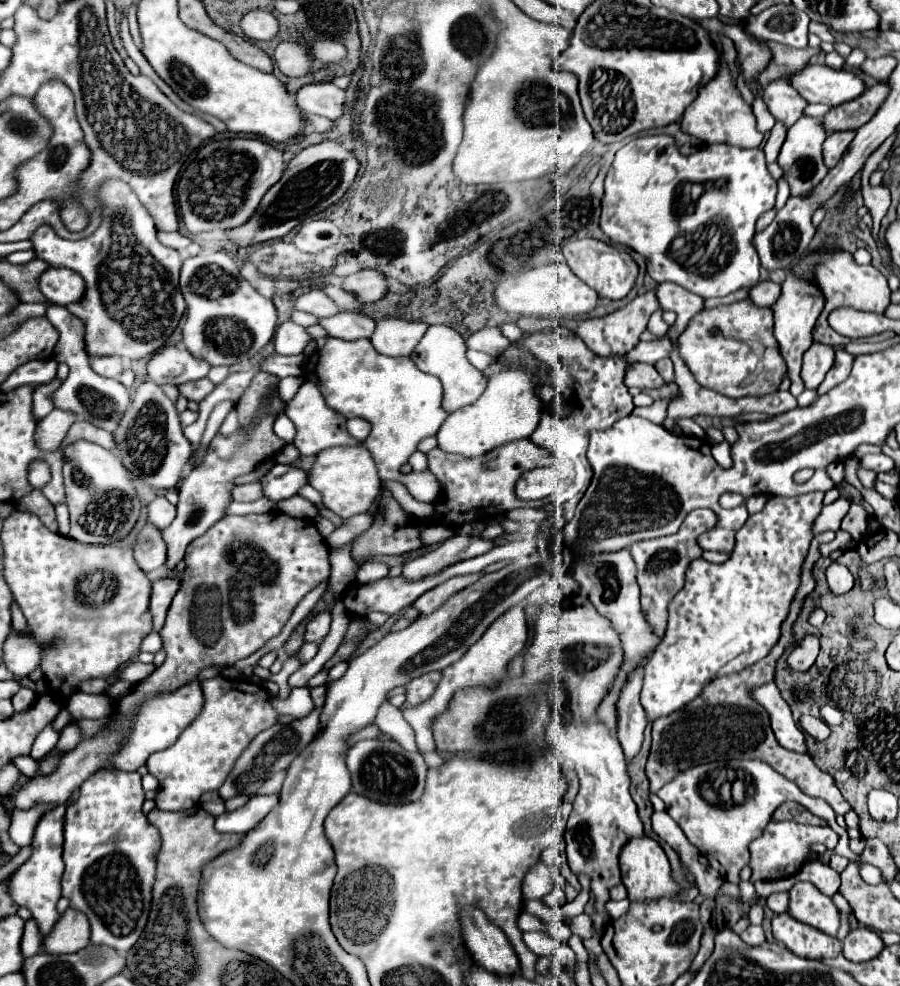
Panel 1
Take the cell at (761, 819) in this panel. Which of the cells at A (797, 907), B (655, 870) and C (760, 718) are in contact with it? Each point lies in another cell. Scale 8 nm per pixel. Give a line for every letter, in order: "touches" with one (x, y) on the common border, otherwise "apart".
A: apart
B: apart
C: touches (768, 765)

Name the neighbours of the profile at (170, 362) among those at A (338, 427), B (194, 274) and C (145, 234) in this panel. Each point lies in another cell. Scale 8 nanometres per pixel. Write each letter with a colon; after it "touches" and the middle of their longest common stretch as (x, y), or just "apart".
A: apart
B: touches (198, 357)
C: touches (156, 351)

